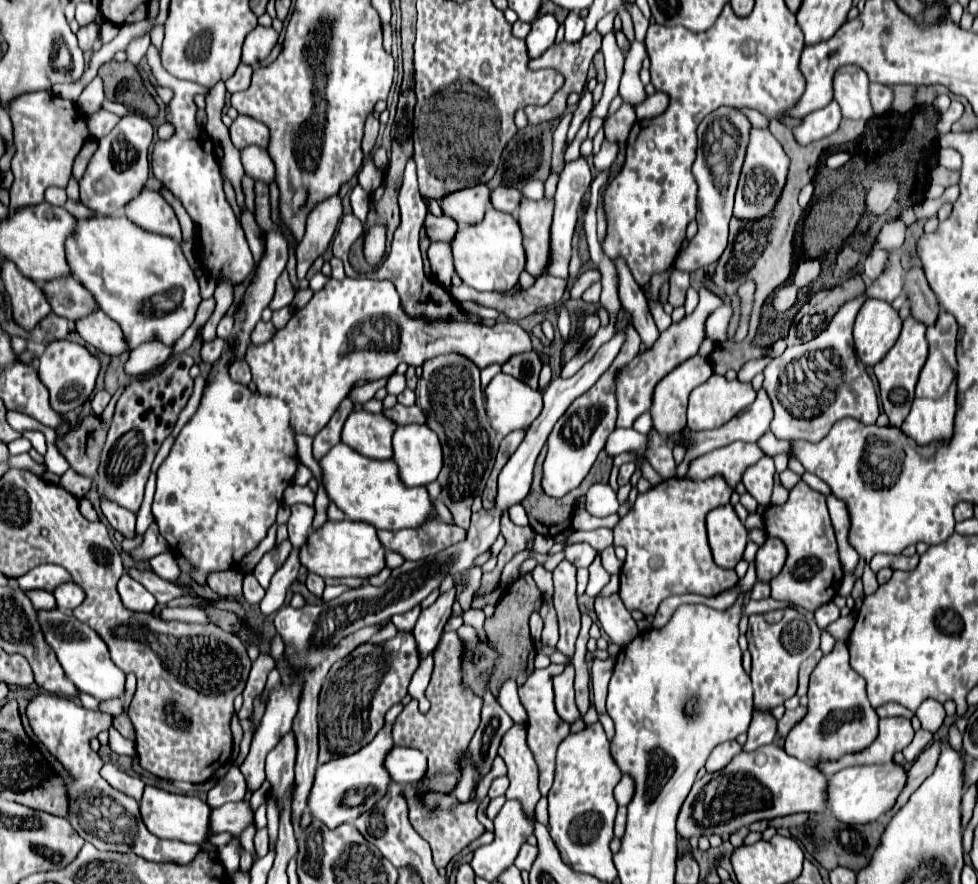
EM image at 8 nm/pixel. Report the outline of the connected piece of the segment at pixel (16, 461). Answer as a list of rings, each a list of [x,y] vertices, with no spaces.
[[[20,454],[20,456],[12,456],[10,458],[10,466],[12,468],[22,468],[22,470],[30,470],[30,472],[36,472],[38,476],[42,476],[46,472],[46,466],[44,464],[38,464],[34,462],[28,454]]]

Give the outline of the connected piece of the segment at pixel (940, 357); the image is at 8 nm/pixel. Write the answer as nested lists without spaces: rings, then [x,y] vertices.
[[[940,310],[934,326],[928,326],[926,332],[930,354],[920,372],[920,380],[916,386],[916,398],[912,402],[912,410],[902,422],[902,432],[916,440],[918,446],[926,446],[932,442],[948,442],[954,434],[954,416],[956,416],[956,342],[958,342],[958,322],[950,312]]]

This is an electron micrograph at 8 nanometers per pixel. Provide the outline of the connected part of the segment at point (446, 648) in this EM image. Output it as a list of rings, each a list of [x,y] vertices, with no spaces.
[[[444,632],[440,646],[434,652],[434,672],[426,688],[426,698],[430,700],[430,710],[422,714],[418,710],[418,700],[410,700],[402,714],[396,718],[392,736],[396,746],[416,748],[428,758],[426,776],[418,782],[418,794],[426,792],[446,792],[450,794],[460,780],[460,758],[470,744],[474,732],[480,724],[482,698],[462,684],[462,640],[458,632]]]

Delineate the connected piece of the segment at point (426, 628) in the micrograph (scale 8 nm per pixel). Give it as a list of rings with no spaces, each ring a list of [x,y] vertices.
[[[456,588],[442,592],[432,606],[428,606],[420,612],[420,618],[414,626],[414,636],[416,636],[416,642],[418,642],[420,658],[424,658],[426,654],[430,654],[436,648],[440,634],[444,630],[444,624],[452,616],[454,598],[456,598]]]

